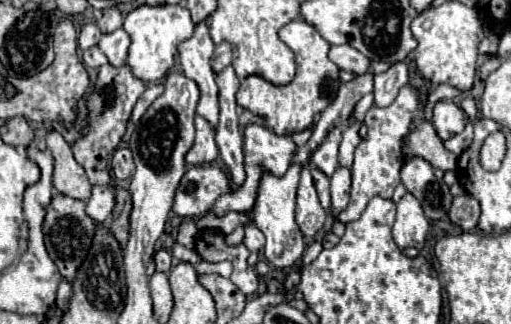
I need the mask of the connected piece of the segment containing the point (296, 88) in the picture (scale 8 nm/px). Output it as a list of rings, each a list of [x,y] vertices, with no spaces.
[[[293,20],[285,24],[279,30],[279,38],[293,50],[295,62],[297,62],[297,74],[291,84],[287,86],[273,86],[267,80],[259,76],[249,76],[241,82],[241,88],[237,92],[237,104],[243,106],[245,110],[265,118],[269,130],[273,130],[279,136],[291,136],[295,132],[301,132],[309,128],[315,120],[315,114],[325,110],[329,100],[335,98],[339,90],[339,68],[329,62],[327,52],[329,52],[329,42],[313,30],[305,20]]]

